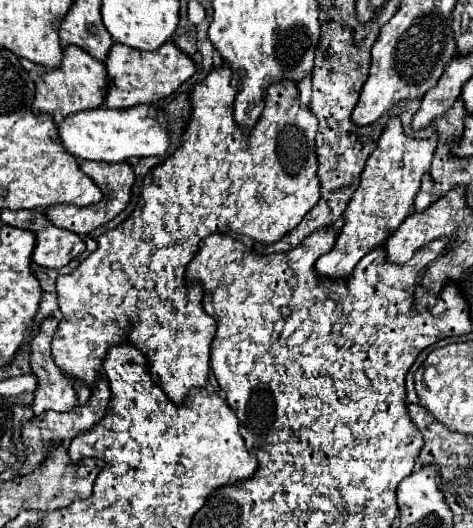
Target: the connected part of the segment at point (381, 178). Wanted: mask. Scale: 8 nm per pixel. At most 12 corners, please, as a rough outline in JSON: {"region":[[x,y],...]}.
{"region":[[392,116],[316,272],[346,278],[414,210],[436,134]]}

